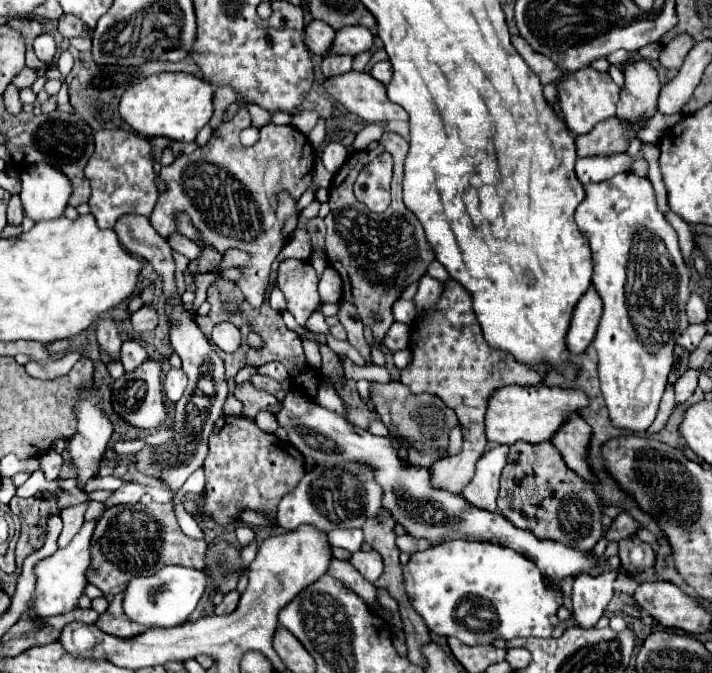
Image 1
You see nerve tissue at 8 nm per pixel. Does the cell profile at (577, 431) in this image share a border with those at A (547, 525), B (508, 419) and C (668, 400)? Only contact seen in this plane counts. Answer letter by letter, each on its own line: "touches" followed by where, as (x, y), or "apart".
A: touches (567, 465)
B: touches (560, 425)
C: apart

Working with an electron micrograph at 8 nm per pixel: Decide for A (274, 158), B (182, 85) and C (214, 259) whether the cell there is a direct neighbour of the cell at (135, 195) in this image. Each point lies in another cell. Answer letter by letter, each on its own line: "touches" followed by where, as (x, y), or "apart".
A: touches (154, 205)
B: touches (138, 133)
C: apart

